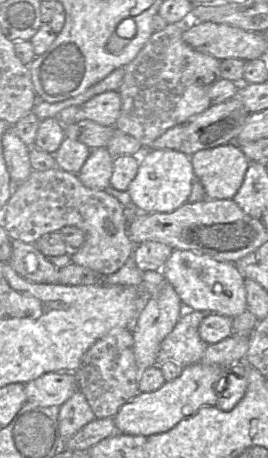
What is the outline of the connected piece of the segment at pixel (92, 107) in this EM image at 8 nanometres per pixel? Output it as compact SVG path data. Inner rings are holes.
M106 91L92 97L81 106L83 119L102 126L114 127L120 116L121 104L118 91Z

